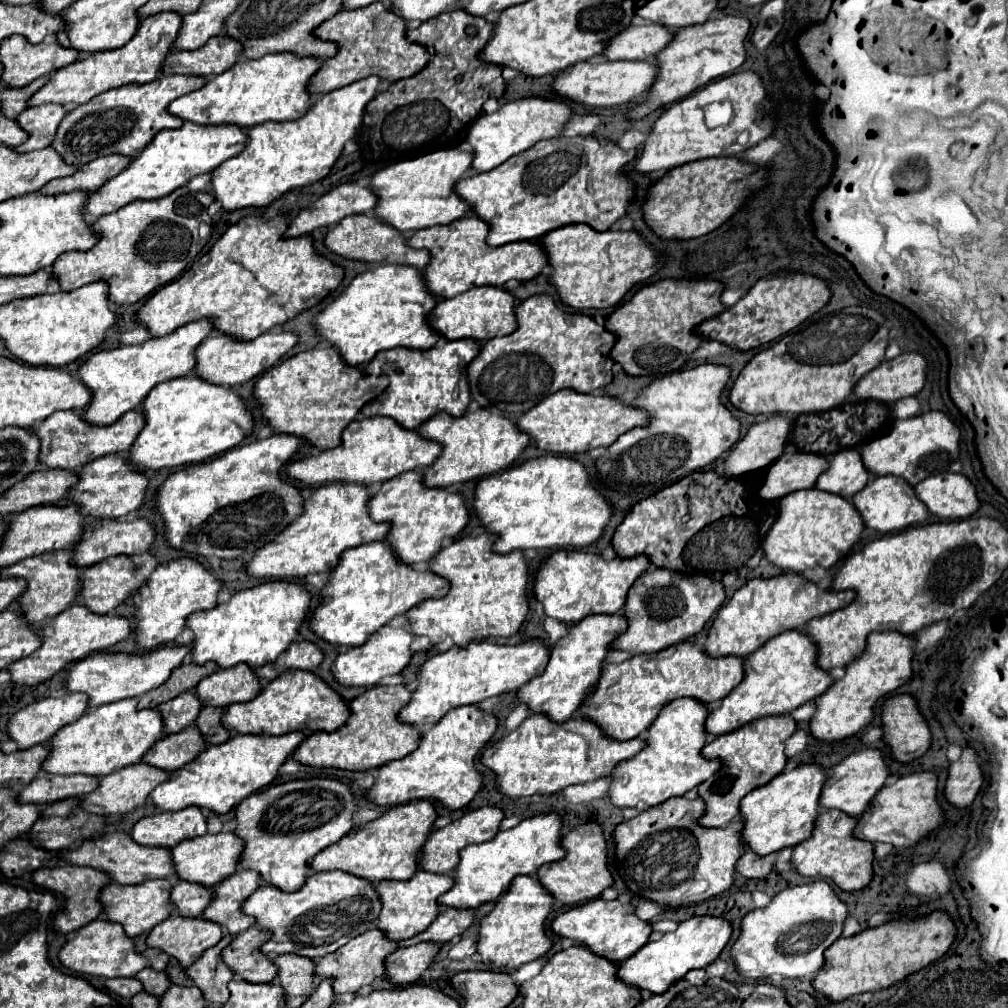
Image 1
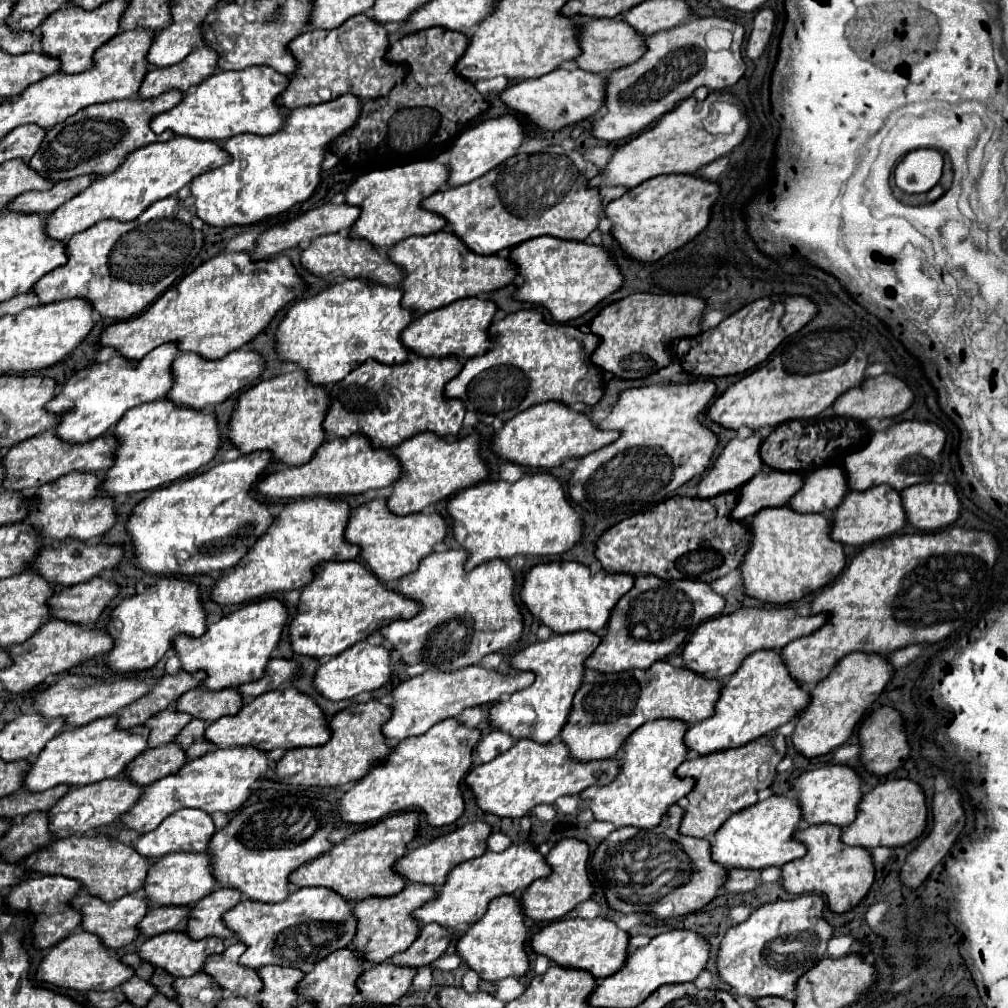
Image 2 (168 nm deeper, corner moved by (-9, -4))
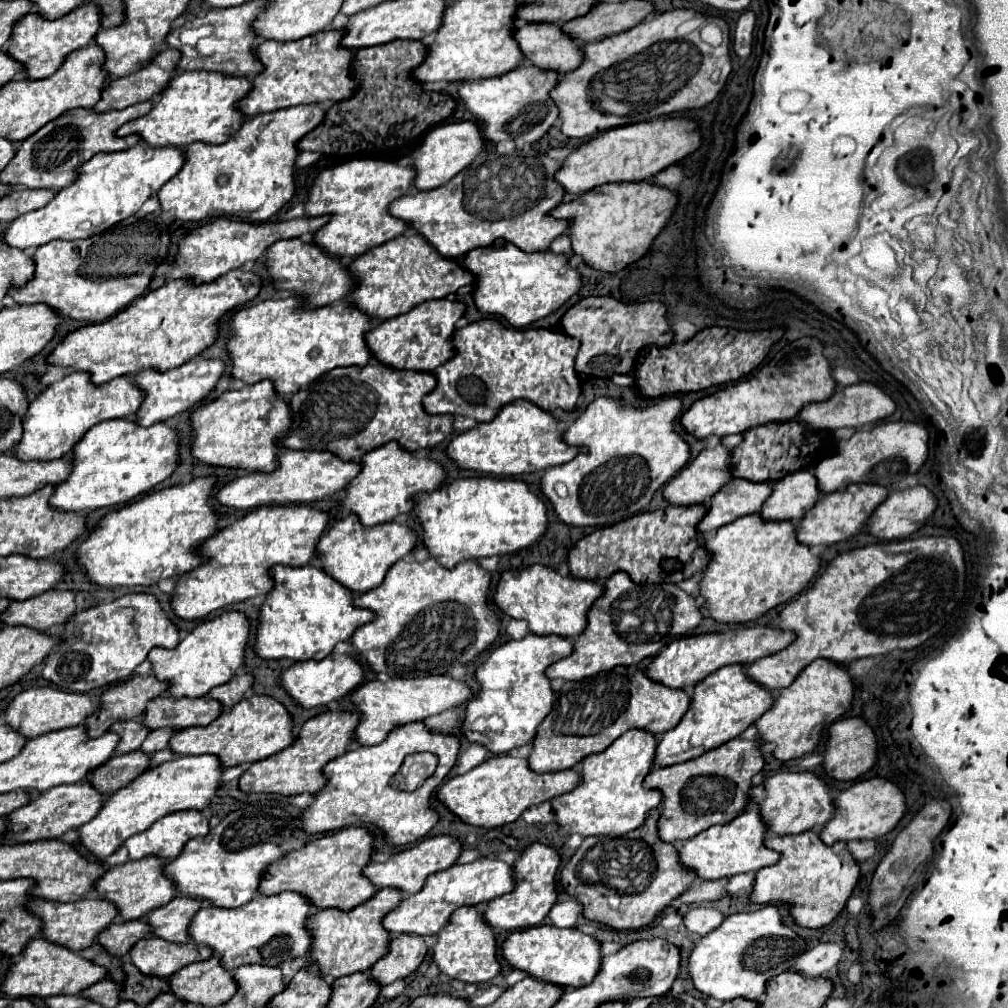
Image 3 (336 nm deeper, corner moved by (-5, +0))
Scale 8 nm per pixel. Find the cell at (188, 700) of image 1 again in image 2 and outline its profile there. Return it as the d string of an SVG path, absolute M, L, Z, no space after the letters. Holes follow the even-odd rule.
M165 709L153 717L149 717L149 721L145 721L143 725L149 729L149 737L147 737L147 747L159 747L165 743L171 743L173 737L187 725L191 717L187 713L179 713L175 709Z

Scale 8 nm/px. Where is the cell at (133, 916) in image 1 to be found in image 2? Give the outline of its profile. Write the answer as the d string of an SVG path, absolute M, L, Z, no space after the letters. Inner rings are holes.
M79 891L79 895L75 899L71 899L71 907L77 909L81 913L81 923L79 927L85 929L87 933L93 933L99 937L99 941L107 947L107 949L119 949L127 943L133 943L139 935L137 931L137 923L145 917L145 913L149 911L149 903L143 897L137 895L125 895L117 901L105 903L97 897L87 895L85 891Z

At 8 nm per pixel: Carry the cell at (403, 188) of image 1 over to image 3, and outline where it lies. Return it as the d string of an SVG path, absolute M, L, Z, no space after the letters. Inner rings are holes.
M357 159L341 163L333 169L325 169L313 183L307 199L307 215L333 215L333 219L321 227L313 241L327 253L337 257L363 255L369 249L383 245L407 233L407 223L389 213L393 201L403 197L415 183L417 171L409 165L377 159Z

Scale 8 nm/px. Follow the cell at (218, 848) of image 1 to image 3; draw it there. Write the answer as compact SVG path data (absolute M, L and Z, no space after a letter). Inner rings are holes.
M143 857L139 861L129 861L119 867L111 867L99 881L97 891L111 903L119 907L119 915L123 919L141 919L149 915L153 909L167 905L173 897L177 897L177 887L165 875L167 859L161 857Z

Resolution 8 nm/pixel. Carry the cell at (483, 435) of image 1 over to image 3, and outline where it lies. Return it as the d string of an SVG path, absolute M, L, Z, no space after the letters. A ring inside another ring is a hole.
M389 441L373 451L369 451L363 459L361 473L349 483L343 507L359 515L361 523L371 527L377 523L393 521L397 515L407 515L419 493L431 493L441 487L447 479L447 473L441 463L433 459L417 459L413 451L403 449L397 441Z

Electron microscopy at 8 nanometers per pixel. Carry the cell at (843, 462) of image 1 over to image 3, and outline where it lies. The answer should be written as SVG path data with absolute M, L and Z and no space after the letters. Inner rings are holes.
M797 471L773 483L773 493L759 513L769 521L801 521L819 499L821 489L815 475L811 471Z

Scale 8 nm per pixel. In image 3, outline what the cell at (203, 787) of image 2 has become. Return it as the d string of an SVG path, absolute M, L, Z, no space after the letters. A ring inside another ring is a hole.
M179 755L173 761L147 769L141 777L131 781L125 789L113 793L95 819L79 829L81 843L97 857L109 857L121 843L135 833L151 827L159 817L181 809L205 809L217 795L223 777L223 763L215 755Z

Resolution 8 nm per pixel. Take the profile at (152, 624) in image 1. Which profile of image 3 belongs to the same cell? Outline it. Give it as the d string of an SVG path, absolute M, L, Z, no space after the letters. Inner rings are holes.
M127 593L111 603L79 611L67 621L63 643L45 659L43 677L67 691L93 691L109 683L127 679L153 647L175 647L179 643L177 625L165 615L161 603L151 593Z

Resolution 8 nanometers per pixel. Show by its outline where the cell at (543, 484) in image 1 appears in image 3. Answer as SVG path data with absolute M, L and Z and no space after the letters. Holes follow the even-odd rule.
M469 477L455 479L433 493L421 493L417 497L417 517L423 527L423 541L429 555L435 557L443 567L453 569L457 563L467 559L481 559L491 555L507 555L535 545L547 531L547 505L539 495L531 491L531 485L515 477Z

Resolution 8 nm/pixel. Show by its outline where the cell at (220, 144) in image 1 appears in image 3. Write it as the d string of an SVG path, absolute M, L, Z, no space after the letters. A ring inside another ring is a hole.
M137 143L125 151L97 153L79 169L79 179L57 191L55 199L45 207L17 217L5 231L5 241L11 247L33 249L53 239L85 239L97 235L115 223L135 215L141 205L185 165L185 149L181 147L151 147Z

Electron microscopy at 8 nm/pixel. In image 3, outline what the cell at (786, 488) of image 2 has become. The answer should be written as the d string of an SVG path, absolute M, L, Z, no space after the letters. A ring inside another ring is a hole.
M731 479L707 505L707 515L701 525L697 525L699 533L717 531L725 523L739 519L741 515L757 513L761 505L767 501L771 493L769 481L747 481L747 479Z

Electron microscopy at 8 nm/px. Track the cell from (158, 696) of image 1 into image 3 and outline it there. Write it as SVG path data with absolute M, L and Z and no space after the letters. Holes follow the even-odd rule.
M155 675L131 677L129 681L107 689L101 695L101 711L87 717L85 727L89 737L99 737L117 721L143 717L147 703L169 689L169 681L159 681Z

